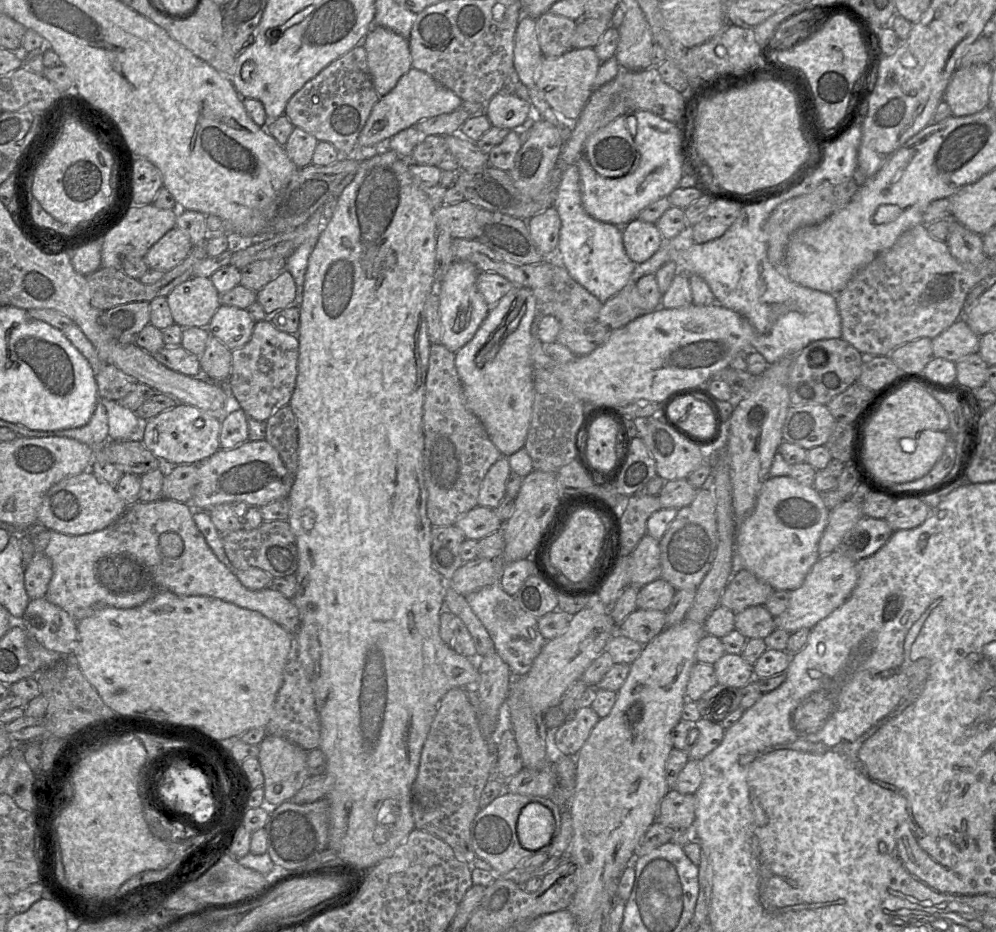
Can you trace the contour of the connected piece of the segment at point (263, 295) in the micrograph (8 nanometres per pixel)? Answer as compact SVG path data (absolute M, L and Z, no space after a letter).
M285 269L256 293L257 302L269 317L278 310L294 305L296 284L291 273Z

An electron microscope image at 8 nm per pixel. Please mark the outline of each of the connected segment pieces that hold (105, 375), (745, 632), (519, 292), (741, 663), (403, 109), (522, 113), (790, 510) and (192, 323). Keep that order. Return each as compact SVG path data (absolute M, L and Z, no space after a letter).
M102 364L96 375L98 401L100 399L118 401L124 398L136 384L136 380L113 365Z
M750 606L735 614L735 629L747 639L764 639L775 629L774 617L764 606Z
M513 287L490 311L474 337L455 353L455 366L466 405L483 424L503 456L525 446L534 401L531 325L536 297L529 288Z
M725 653L713 664L718 684L740 689L754 678L753 665L740 654Z
M413 67L405 73L396 86L385 96L379 98L369 118L359 134L357 147L372 148L386 144L390 138L402 130L416 126L419 122L448 114L456 110L462 100L450 89L444 87L427 73Z
M498 92L486 104L485 114L493 127L513 130L525 122L530 108L530 101L520 99L515 94L503 95Z
M790 476L768 477L752 513L738 524L735 536L737 568L750 571L774 590L798 589L820 558L818 544L829 512L813 486L803 485Z
M192 276L177 285L166 299L174 323L182 329L206 328L220 306L220 294L207 277Z

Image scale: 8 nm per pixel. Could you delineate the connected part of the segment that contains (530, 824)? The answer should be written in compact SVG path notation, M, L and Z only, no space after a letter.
M530 802L523 807L517 820L517 836L527 850L539 850L552 838L555 819L549 808L539 802Z

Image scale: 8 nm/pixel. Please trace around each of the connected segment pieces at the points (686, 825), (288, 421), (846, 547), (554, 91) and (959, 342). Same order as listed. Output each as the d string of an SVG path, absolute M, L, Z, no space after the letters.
M670 788L660 802L656 821L674 830L692 829L695 811L694 794L681 794Z
M289 405L268 418L265 440L277 450L285 467L294 476L298 469L299 445L297 421Z
M862 517L843 537L834 551L854 562L875 554L894 531L884 519Z
M593 48L571 49L557 58L543 58L538 87L555 113L568 120L577 120L590 95L601 61Z
M964 319L932 339L933 356L957 362L961 358L978 353L980 336L974 333Z

